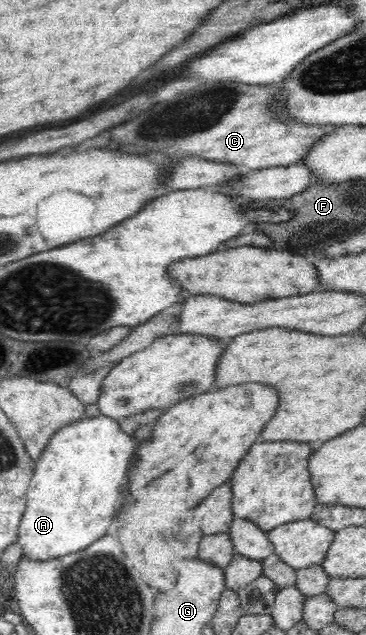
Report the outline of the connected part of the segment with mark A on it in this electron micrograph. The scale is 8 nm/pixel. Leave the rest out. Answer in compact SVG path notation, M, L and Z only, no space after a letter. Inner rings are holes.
M105 415L83 417L53 434L36 460L35 472L28 486L27 506L17 534L17 542L22 548L21 558L37 561L59 558L83 550L105 536L122 502L121 488L127 480L135 446L134 437L123 432L117 420Z

